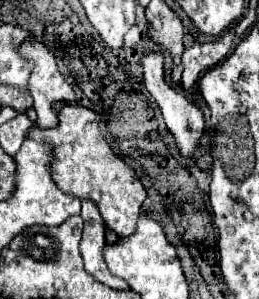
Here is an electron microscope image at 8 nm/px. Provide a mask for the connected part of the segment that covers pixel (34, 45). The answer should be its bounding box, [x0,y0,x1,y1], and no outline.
[18,40,76,128]

